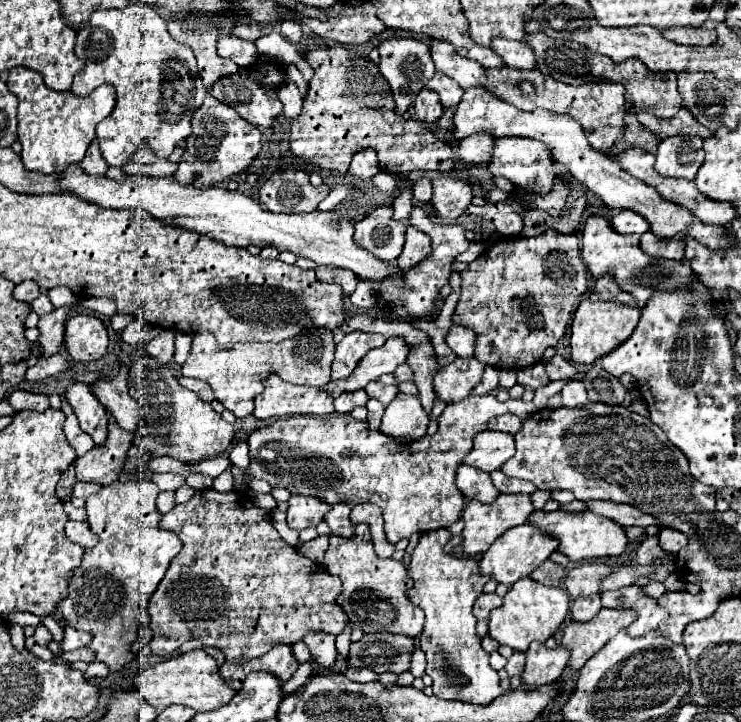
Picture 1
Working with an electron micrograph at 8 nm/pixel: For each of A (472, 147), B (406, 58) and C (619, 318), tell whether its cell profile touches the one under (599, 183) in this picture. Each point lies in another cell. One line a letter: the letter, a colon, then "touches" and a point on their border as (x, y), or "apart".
A: touches (479, 132)
B: touches (430, 57)
C: apart

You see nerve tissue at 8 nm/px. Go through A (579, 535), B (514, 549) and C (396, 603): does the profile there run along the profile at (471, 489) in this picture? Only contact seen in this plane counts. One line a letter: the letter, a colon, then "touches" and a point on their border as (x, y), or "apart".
A: apart
B: apart
C: apart

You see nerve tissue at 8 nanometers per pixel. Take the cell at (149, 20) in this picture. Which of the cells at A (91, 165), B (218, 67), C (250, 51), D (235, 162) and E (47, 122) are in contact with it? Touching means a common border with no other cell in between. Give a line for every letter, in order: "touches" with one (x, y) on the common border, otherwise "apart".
A: touches (101, 151)
B: touches (192, 52)
C: apart
D: touches (190, 117)
E: touches (90, 91)

